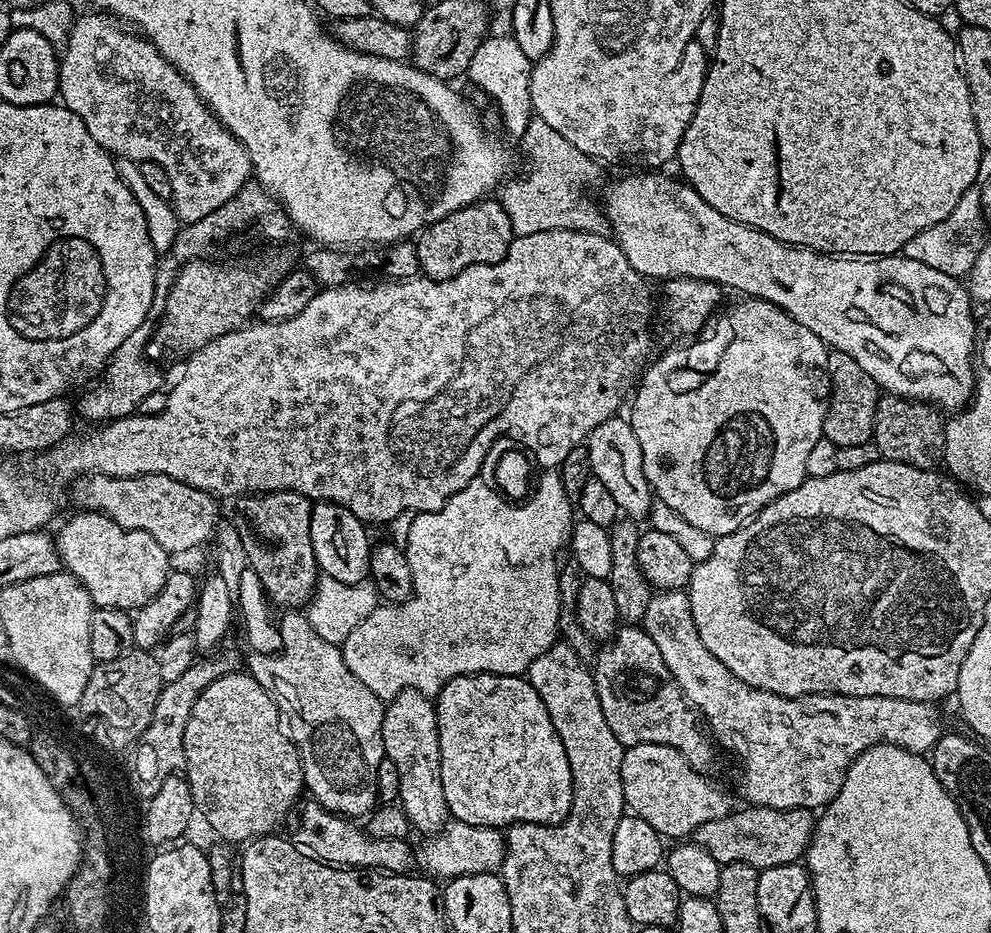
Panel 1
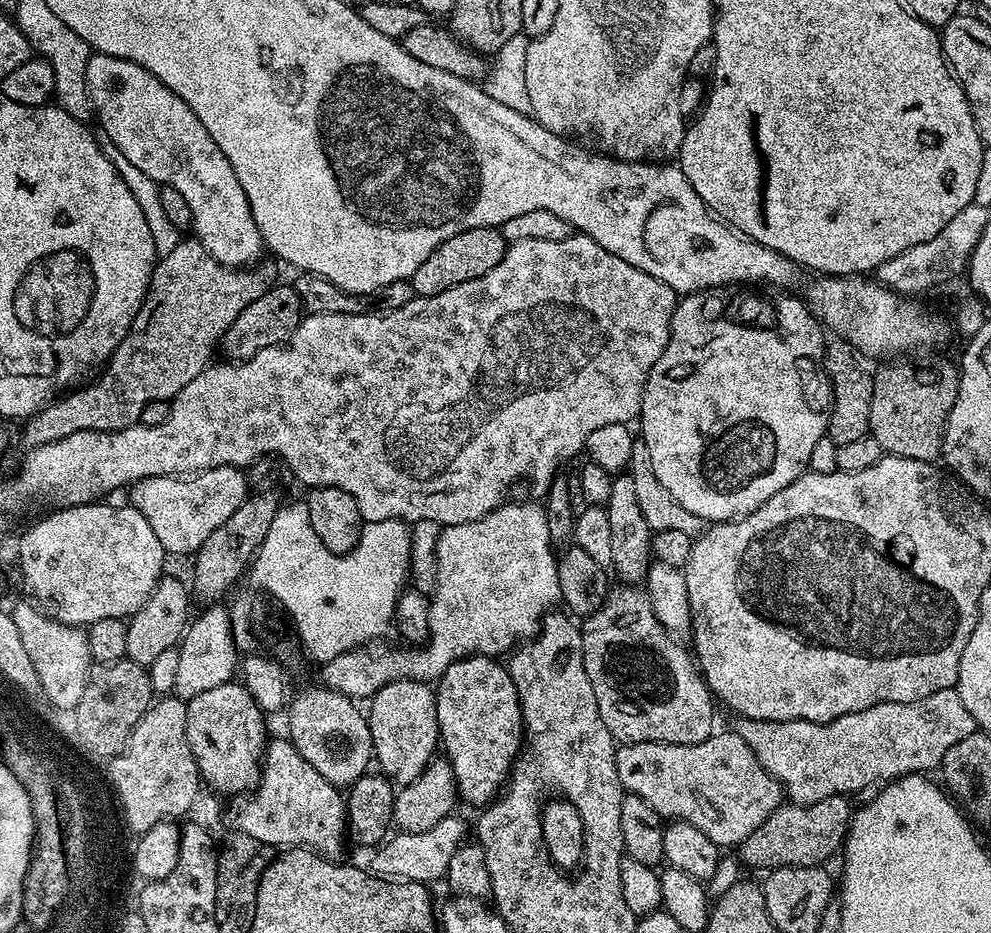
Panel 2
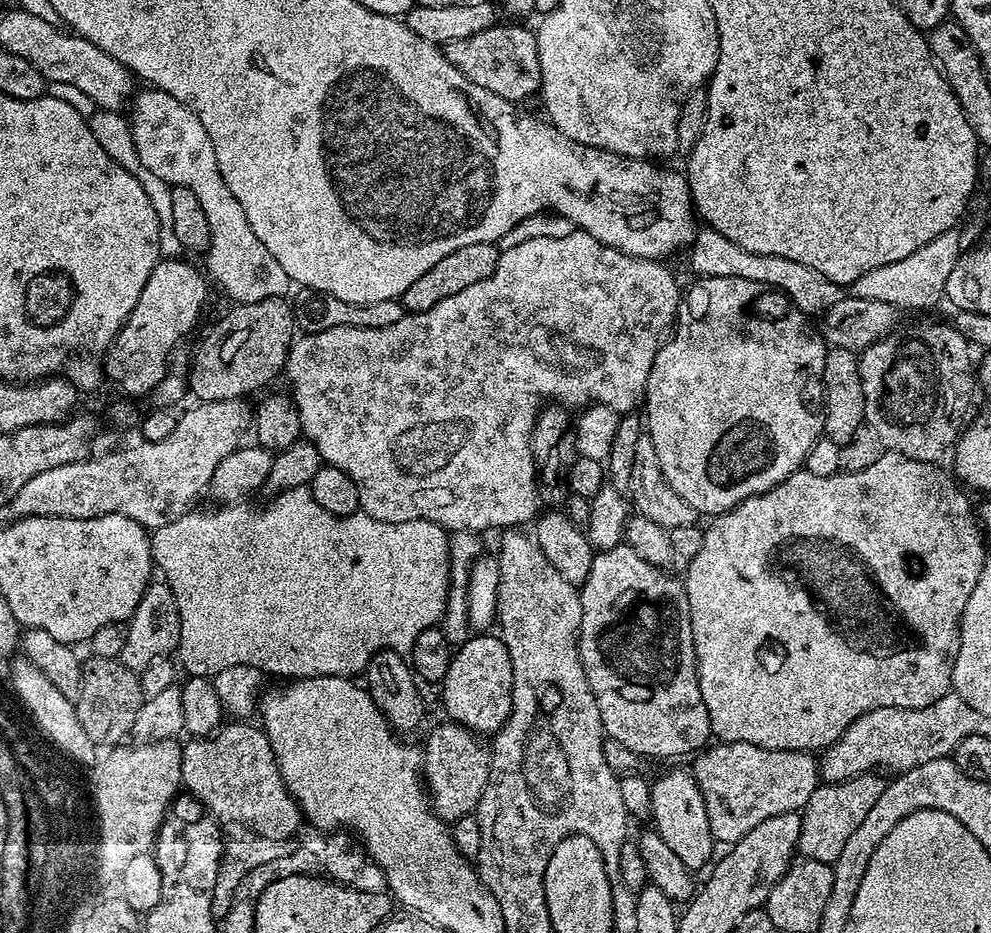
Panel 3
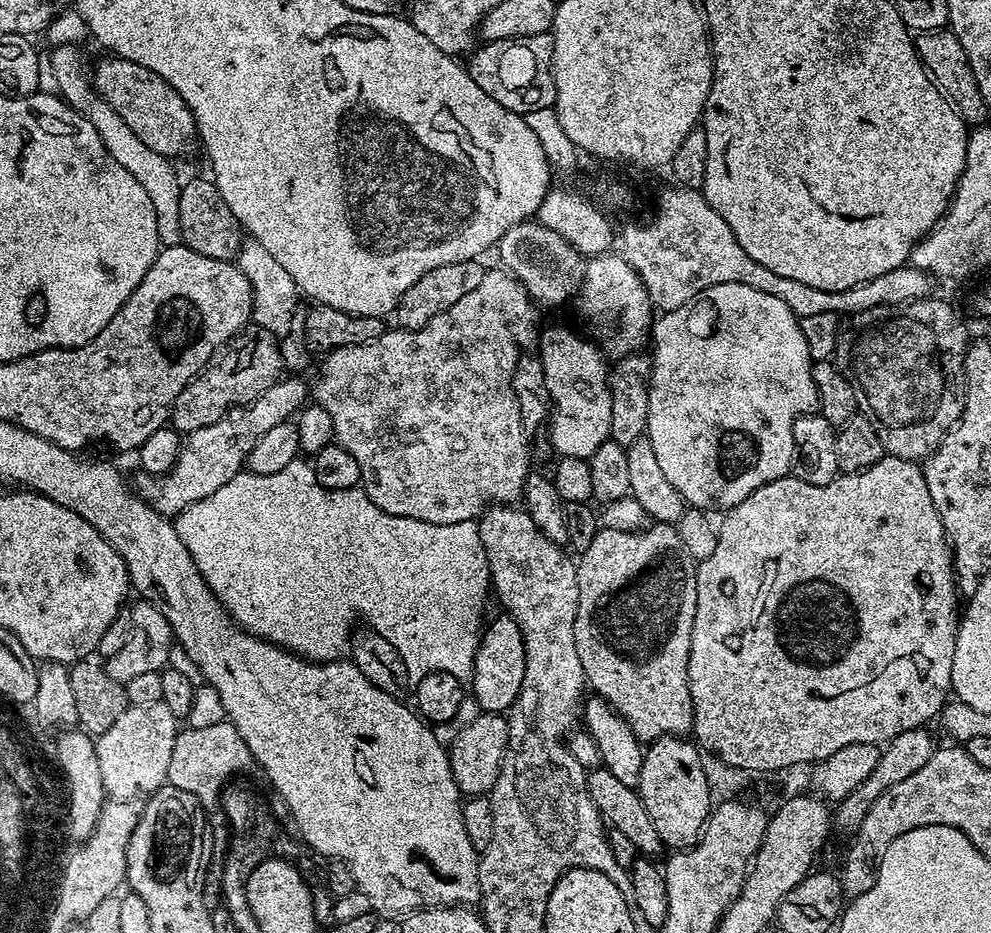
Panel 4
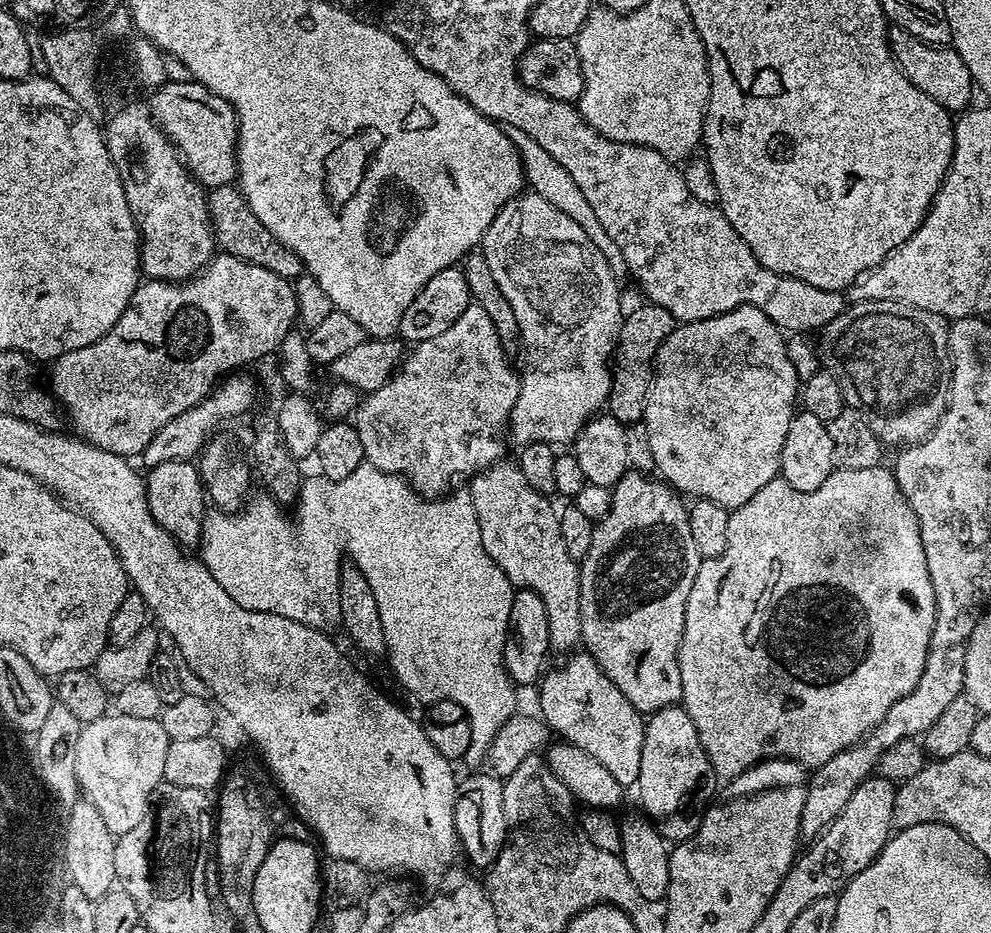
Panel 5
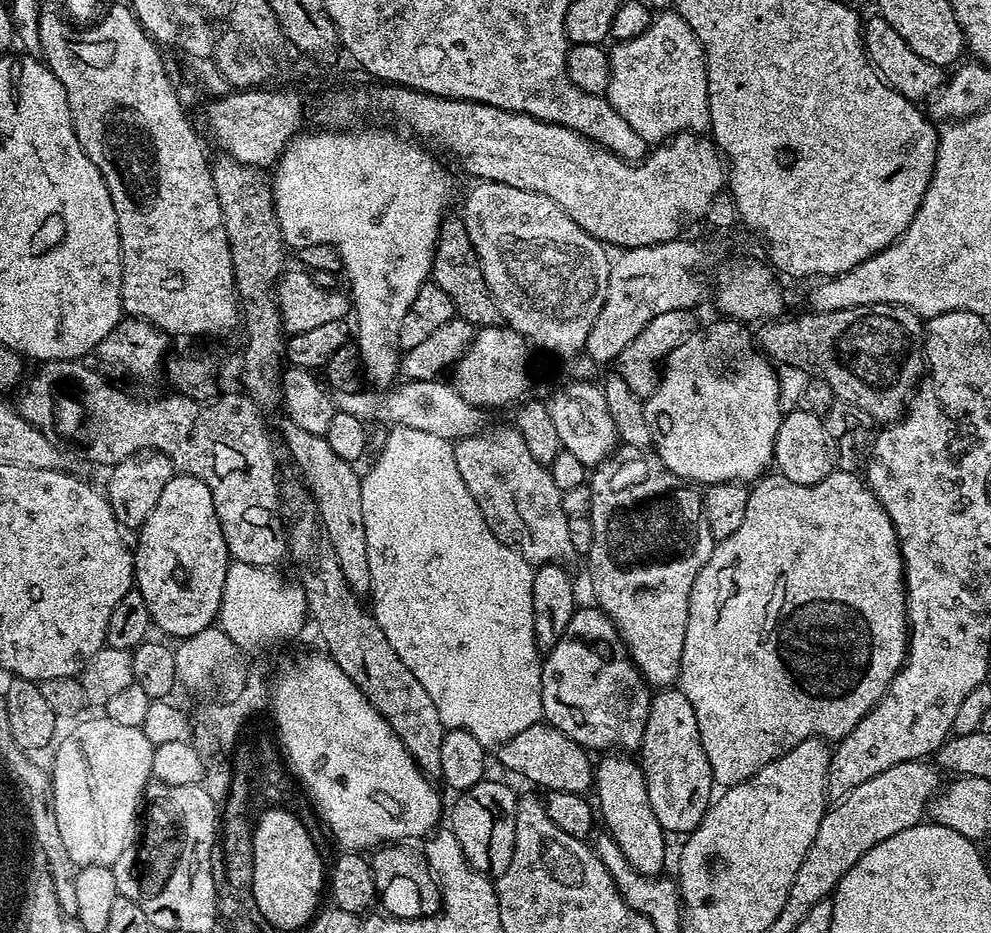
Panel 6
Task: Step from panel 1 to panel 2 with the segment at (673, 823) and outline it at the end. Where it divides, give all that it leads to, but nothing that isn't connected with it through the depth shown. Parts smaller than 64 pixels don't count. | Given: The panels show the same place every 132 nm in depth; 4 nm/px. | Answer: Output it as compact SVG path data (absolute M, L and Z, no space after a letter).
M735 730L717 731L710 738L697 744L659 744L658 742L638 742L637 744L620 744L616 750L618 778L625 793L638 794L642 802L654 806L656 815L665 821L688 820L690 826L698 826L710 842L720 845L721 849L739 846L770 814L781 807L785 799L784 789L778 781L766 771L762 762L754 758L754 750Z

